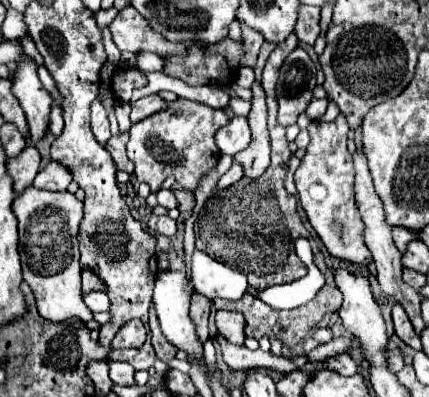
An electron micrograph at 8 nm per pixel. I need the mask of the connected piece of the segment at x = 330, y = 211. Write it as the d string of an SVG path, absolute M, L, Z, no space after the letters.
M339 114L333 122L311 122L307 130L311 134L311 142L307 146L305 156L301 158L299 168L295 170L295 186L299 192L299 202L313 230L325 244L327 252L333 258L347 260L367 270L371 264L371 252L363 242L365 226L353 192L355 170L351 152L347 148L347 132L349 132L347 120L343 118L343 114Z

